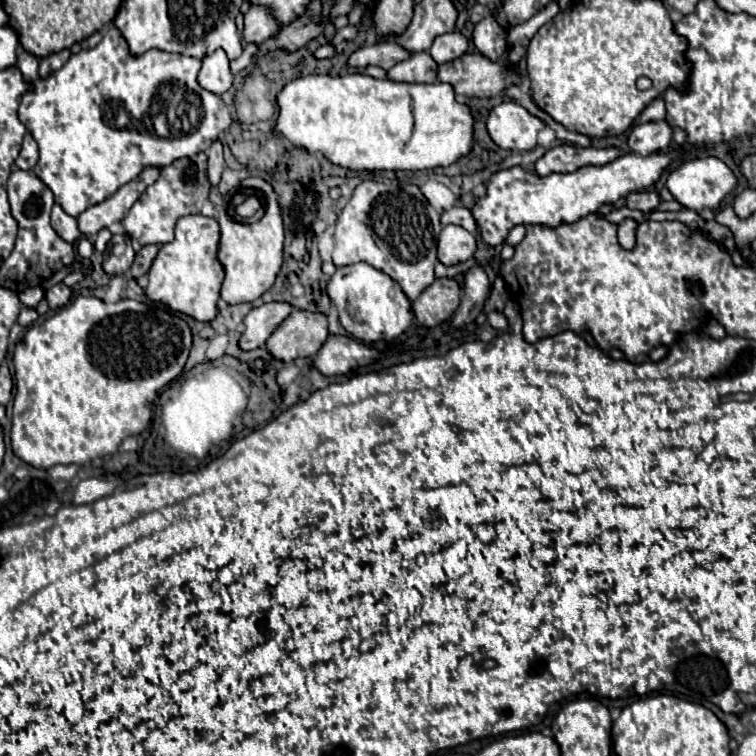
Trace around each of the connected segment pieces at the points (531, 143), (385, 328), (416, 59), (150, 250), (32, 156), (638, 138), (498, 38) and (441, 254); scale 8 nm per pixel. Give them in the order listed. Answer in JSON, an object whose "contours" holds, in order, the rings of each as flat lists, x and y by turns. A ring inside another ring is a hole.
{"contours":[[[513,100,501,102,487,116,489,136,503,150,533,150,541,128,545,124]],[[365,262,337,268,327,284,327,296,339,312,341,326,355,340,361,340,365,344,395,340,413,320,409,298,403,294,399,284]],[[417,52,389,68,387,78,395,82,435,82,437,64,427,52]],[[147,244,147,246,141,246,141,248,139,248,139,252,135,254,135,262,133,262,133,266,131,266,133,278,139,278,139,276,147,274,147,270,151,268,153,258,157,256,157,250,159,250,157,244]],[[31,134,25,136,23,140,23,148,21,148,21,154,19,158,15,160,15,164,21,168,21,170,33,170,33,166,37,164,39,160,39,150,37,150,37,144,33,140]],[[667,120,647,122,633,128,629,136,629,150,641,156,651,156,653,152,667,150,673,142,673,128]],[[493,16,483,18,479,24,473,26,473,42,479,48,483,56,487,56,491,62,501,62,505,56,505,30,497,24]],[[445,226,439,234,437,242,437,258,445,266,459,264,469,260,475,254,477,242,471,232,467,232,463,226]]]}

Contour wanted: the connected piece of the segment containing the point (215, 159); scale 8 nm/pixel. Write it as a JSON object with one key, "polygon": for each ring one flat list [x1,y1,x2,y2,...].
{"polygon":[[219,140,211,144,211,148,207,150,207,156,209,156,209,168,207,168,209,182,211,182,211,186,215,186,215,184,219,184,221,172,225,168,225,162,223,162,223,146,221,146]]}

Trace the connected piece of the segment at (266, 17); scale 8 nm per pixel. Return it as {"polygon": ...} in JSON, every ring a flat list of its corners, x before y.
{"polygon":[[251,6,245,14,245,28,243,38,247,42,261,44,263,40,271,38,279,30,275,16,271,16,271,8,267,6]]}

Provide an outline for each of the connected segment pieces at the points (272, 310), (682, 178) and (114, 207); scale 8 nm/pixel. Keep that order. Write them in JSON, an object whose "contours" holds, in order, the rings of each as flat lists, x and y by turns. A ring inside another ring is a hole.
{"contours":[[[271,302,271,304,263,304,259,308,253,308,243,320,245,330,239,338,239,348,255,350,255,348,263,346,265,340,271,336,271,332,289,316,291,310,293,308,283,302]],[[703,156,703,158,689,158,683,164,679,164,667,178,665,186,667,190,675,196,675,200,679,204,683,204,689,210,703,210,703,208,711,208,717,210,721,200,725,198,725,194,729,194,737,184,735,174,727,168,727,164,723,160,719,160,717,156]],[[145,168,135,180,123,184,115,194,111,194,101,204,85,210,79,218,79,226,85,236,95,236,101,228,111,228,123,220,123,216,131,210,135,200,159,178,157,168],[93,226,93,228,91,228]]]}

